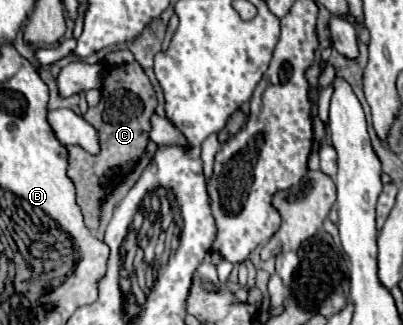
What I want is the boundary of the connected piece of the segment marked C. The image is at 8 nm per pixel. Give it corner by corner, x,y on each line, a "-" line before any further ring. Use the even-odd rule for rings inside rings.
134,60
130,64
104,66
102,70
102,98
98,106
88,108
82,116
98,132
100,154
92,156
80,146
68,146
68,178
76,188
76,202
84,212
84,224
88,230
98,230
98,202
106,196
112,186
138,162
148,142
150,116
156,108
156,96
142,66

